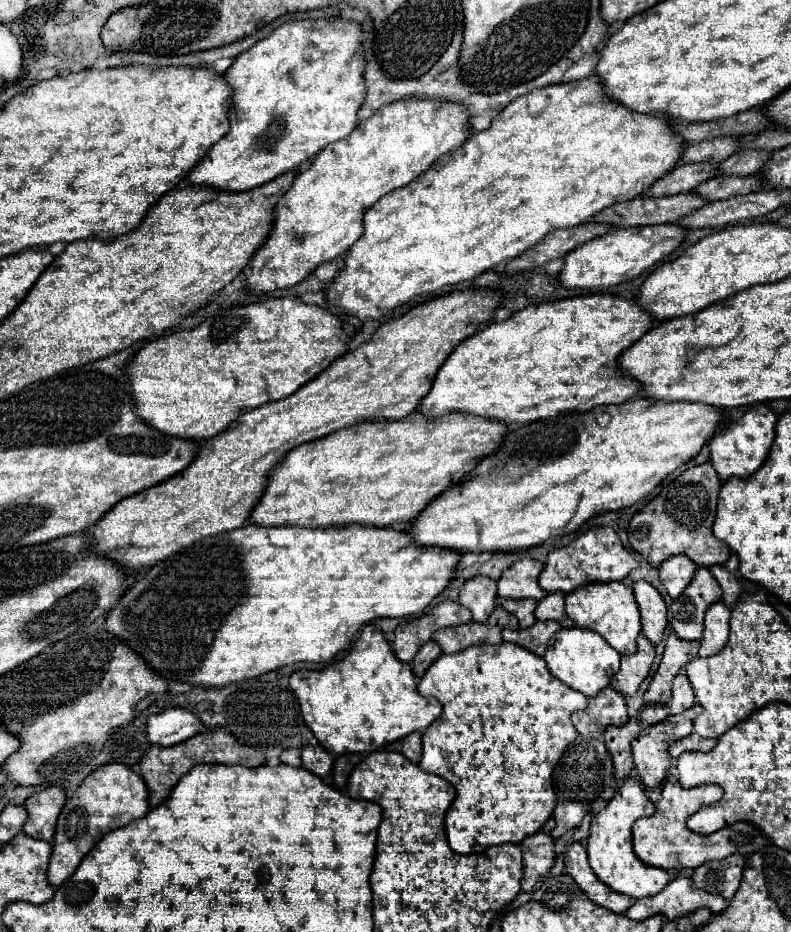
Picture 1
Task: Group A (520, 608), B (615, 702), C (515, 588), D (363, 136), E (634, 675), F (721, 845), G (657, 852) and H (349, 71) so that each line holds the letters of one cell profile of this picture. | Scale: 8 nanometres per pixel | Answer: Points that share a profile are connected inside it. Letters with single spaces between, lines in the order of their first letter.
A
B
C
D
E
F G
H

